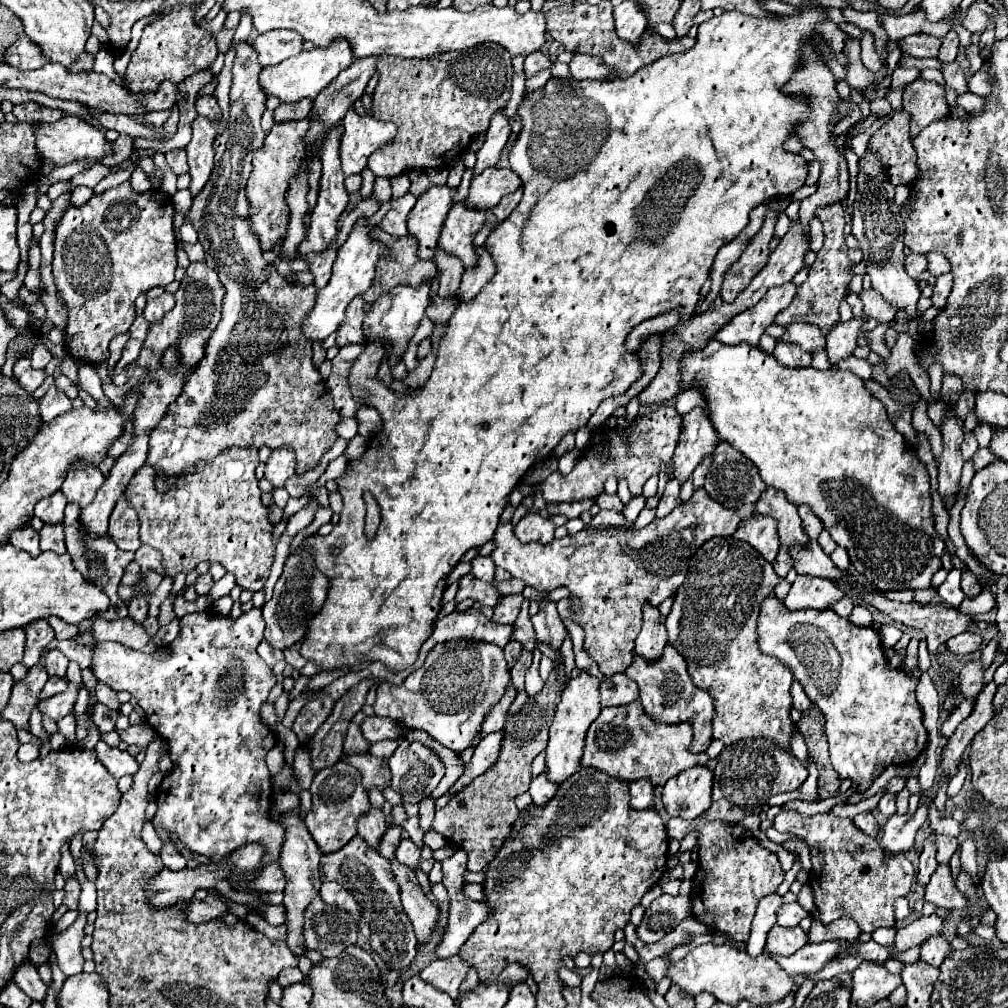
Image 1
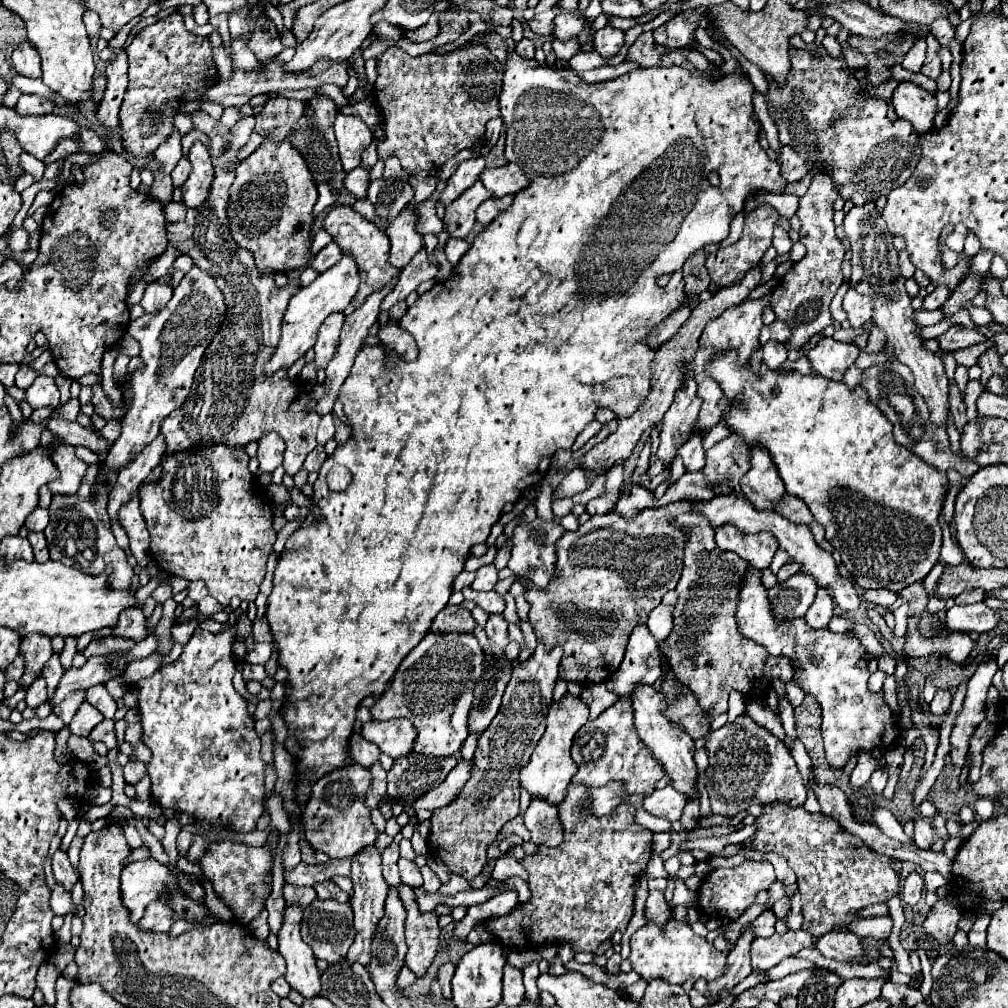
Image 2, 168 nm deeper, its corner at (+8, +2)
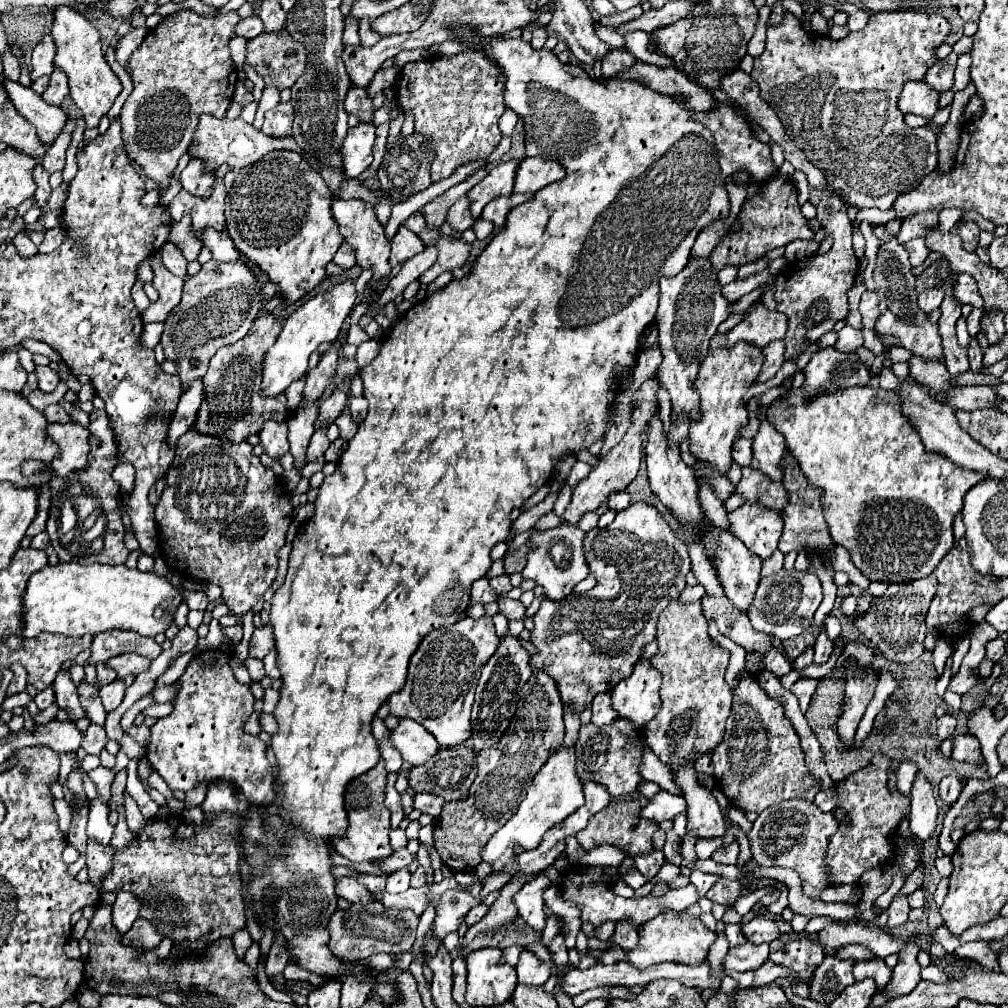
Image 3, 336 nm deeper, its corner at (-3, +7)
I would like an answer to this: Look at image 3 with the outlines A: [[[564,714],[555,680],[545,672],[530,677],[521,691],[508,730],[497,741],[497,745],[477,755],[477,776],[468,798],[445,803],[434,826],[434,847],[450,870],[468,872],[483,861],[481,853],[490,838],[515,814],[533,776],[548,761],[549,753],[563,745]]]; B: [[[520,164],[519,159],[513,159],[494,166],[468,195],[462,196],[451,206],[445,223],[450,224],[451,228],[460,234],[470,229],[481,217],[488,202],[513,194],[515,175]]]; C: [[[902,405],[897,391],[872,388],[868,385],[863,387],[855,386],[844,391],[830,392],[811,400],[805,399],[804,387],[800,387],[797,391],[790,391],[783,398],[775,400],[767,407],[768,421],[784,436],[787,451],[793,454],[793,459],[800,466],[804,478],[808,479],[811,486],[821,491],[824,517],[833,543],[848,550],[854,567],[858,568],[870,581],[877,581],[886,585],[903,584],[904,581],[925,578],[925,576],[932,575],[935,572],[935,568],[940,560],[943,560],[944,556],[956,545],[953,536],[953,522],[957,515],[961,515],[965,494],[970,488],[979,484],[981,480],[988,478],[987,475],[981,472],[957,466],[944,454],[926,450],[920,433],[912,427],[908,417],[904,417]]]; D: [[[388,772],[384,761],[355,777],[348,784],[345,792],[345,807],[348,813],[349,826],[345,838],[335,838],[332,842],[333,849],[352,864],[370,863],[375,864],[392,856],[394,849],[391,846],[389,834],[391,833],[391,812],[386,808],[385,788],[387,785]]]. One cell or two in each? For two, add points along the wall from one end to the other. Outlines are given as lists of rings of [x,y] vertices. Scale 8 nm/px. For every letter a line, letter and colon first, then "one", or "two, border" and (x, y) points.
A: one
B: two, border (467, 195), (470, 213), (477, 218)
C: one
D: one

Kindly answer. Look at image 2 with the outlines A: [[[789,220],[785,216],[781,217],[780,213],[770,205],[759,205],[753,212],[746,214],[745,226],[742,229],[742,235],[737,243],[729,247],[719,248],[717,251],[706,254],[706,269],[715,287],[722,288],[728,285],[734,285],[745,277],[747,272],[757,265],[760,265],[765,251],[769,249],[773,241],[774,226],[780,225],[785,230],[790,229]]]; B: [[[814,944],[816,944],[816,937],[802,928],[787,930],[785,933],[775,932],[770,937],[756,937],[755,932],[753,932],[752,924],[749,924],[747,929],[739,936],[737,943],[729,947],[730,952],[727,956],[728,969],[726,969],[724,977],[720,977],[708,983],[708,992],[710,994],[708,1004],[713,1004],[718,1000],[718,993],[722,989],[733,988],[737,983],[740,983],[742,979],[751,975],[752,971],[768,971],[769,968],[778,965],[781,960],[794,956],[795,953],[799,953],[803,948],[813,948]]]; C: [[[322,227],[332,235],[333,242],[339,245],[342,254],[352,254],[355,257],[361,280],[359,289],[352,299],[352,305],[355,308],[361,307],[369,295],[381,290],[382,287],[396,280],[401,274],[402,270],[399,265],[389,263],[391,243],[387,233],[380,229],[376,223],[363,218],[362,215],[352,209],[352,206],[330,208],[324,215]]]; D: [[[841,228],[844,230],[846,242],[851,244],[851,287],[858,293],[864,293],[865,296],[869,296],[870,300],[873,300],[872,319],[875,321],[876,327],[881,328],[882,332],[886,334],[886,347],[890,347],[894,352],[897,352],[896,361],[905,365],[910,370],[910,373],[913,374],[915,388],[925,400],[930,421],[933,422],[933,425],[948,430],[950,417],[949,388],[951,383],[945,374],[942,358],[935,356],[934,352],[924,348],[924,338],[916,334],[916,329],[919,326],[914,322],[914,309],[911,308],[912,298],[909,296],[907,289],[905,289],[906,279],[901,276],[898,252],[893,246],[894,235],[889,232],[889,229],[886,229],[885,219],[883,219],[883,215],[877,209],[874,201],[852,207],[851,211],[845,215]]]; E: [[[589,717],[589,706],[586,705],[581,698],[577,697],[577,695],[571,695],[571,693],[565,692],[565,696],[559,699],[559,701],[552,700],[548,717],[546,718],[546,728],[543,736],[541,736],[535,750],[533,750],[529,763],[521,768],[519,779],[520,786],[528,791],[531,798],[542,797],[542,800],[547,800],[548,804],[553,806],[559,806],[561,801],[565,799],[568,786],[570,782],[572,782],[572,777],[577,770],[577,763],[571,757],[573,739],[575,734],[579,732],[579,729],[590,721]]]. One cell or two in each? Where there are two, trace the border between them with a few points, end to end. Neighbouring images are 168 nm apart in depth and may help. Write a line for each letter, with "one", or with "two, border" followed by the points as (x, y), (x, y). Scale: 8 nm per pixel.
A: one
B: two, border (756, 938), (751, 942), (749, 949), (749, 963), (754, 969)
C: one
D: one
E: one

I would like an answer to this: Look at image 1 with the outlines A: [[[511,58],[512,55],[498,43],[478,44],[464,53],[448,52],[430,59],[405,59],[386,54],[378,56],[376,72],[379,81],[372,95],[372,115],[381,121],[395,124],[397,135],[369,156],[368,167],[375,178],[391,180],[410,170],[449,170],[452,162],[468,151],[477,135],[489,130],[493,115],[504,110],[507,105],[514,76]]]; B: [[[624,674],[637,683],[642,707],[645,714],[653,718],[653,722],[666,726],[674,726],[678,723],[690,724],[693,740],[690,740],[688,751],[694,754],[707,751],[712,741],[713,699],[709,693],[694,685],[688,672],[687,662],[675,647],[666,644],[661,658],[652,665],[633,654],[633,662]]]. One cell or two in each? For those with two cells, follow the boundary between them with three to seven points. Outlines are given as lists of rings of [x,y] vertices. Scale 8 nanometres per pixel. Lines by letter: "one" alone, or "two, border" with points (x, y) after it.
A: one
B: one

